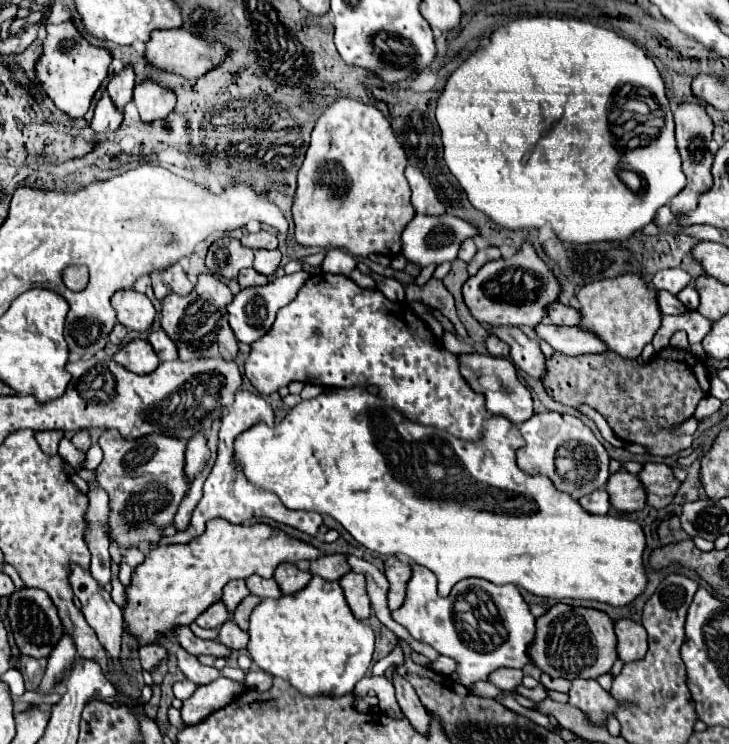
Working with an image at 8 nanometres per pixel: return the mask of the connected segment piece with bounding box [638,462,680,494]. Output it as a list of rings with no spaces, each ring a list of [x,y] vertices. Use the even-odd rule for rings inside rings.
[[[648,462],[644,464],[644,470],[638,474],[638,478],[644,482],[646,488],[658,484],[658,486],[670,486],[672,492],[676,494],[678,488],[680,488],[680,480],[674,478],[670,466],[666,464],[656,464],[656,462]],[[674,480],[674,482],[672,482]]]

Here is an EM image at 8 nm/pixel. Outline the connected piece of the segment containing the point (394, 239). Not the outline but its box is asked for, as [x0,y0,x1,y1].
[292,98,416,258]

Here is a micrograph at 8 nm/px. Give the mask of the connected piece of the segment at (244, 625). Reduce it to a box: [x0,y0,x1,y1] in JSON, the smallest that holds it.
[234,594,260,630]

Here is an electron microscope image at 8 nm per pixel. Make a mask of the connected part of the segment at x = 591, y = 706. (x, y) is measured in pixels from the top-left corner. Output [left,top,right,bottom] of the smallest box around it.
[568,678,616,722]

